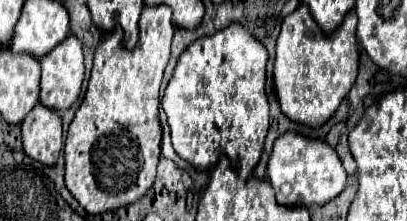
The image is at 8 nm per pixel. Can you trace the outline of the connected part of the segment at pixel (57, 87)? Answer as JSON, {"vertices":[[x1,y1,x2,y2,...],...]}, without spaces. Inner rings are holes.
{"vertices":[[69,34,59,46,47,52,41,62,41,104,53,110,71,108,83,82,83,44,75,34]]}

